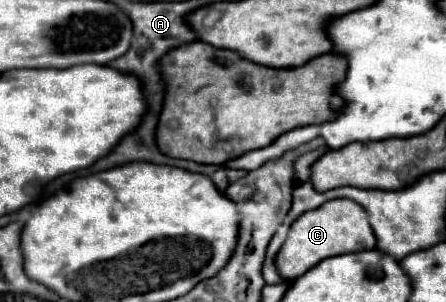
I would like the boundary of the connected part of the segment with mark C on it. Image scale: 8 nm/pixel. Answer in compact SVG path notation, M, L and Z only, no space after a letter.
M333 199L325 203L321 209L313 209L303 213L289 231L285 245L277 255L277 269L283 279L295 281L319 261L335 255L345 255L353 251L375 249L373 245L373 229L369 225L365 209L351 199Z

